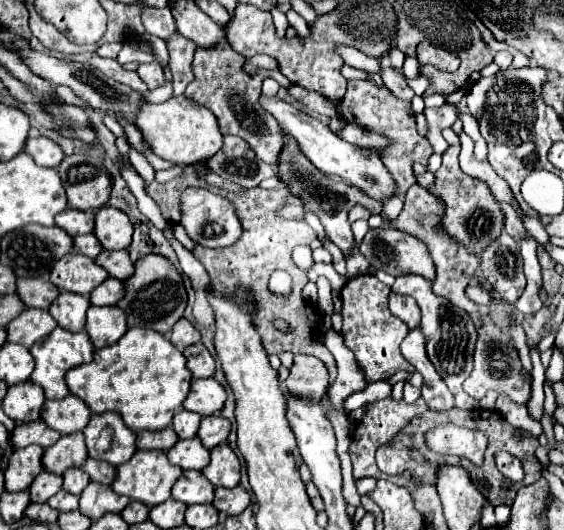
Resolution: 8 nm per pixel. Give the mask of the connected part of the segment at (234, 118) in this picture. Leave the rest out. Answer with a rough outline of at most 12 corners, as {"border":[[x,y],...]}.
{"border":[[218,42],[196,48],[184,96],[276,168],[280,126],[260,106],[268,70]]}

